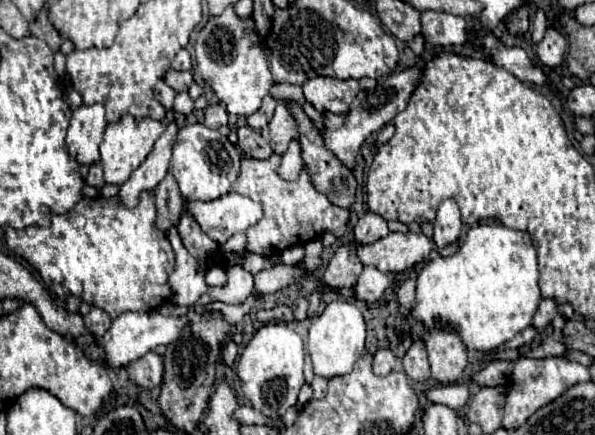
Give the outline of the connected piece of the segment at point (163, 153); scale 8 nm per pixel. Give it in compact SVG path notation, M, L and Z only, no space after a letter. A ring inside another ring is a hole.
M170 123L162 133L162 137L154 143L154 149L150 151L146 161L130 175L130 179L124 185L120 185L120 191L118 191L120 203L124 203L126 207L138 205L140 193L154 191L156 185L166 177L176 131L178 131L176 123Z

